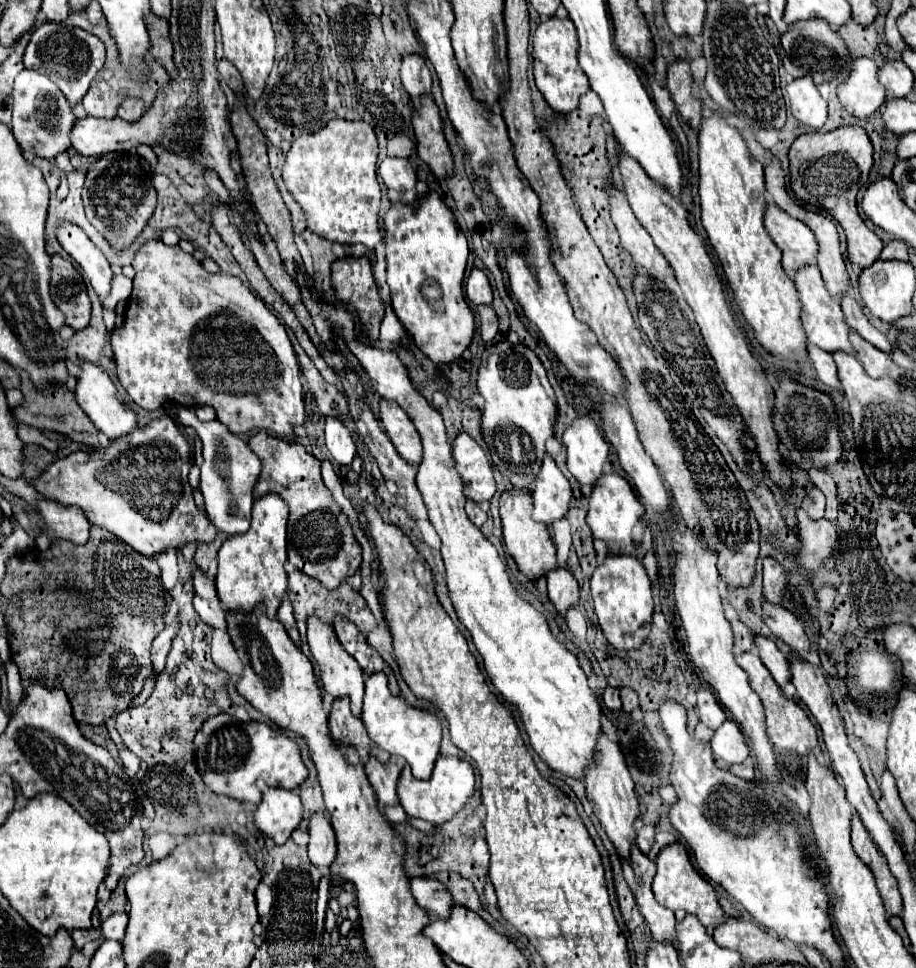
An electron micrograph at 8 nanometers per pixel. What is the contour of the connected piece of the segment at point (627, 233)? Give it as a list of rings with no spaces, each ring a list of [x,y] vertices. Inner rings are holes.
[[[612,186],[612,198],[610,198],[610,214],[618,228],[622,246],[632,254],[634,262],[644,266],[652,278],[658,278],[664,282],[668,276],[674,276],[670,270],[670,264],[666,258],[656,250],[650,234],[642,230],[642,224],[636,220],[626,196],[622,190]]]

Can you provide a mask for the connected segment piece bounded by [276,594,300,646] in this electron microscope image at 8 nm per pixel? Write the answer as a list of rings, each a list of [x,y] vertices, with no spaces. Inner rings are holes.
[[[288,594],[284,596],[284,600],[282,600],[280,608],[278,608],[276,618],[284,624],[284,628],[286,628],[288,636],[290,636],[290,640],[292,640],[296,646],[300,646],[300,636],[298,636],[298,628],[294,626],[294,624],[296,624],[296,620],[294,620],[294,612],[292,612],[292,604],[290,604]]]

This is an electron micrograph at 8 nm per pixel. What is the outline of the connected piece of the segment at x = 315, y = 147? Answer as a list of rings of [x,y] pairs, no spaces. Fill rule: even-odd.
[[[332,120],[314,134],[304,134],[294,140],[282,178],[294,200],[302,206],[308,228],[340,244],[364,244],[370,250],[382,240],[378,228],[380,186],[376,180],[378,142],[370,124]]]

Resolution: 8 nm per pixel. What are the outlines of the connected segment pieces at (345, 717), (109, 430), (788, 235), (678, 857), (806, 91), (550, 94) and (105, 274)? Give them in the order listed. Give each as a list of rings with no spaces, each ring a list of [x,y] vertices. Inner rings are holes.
[[[346,698],[336,700],[332,704],[330,712],[330,736],[336,742],[336,746],[354,746],[358,752],[362,752],[366,758],[376,756],[382,764],[390,760],[390,754],[384,754],[366,734],[366,728],[360,718],[354,718],[350,714],[350,704]]]
[[[82,362],[82,374],[80,374],[80,380],[76,386],[76,400],[78,400],[80,408],[88,414],[88,418],[94,422],[94,426],[100,432],[104,432],[110,440],[126,436],[128,432],[134,432],[138,428],[136,412],[118,398],[118,388],[110,380],[110,376],[90,362]]]
[[[778,206],[766,208],[766,230],[774,244],[782,250],[782,268],[792,278],[800,268],[816,264],[818,242],[804,222],[788,216]]]
[[[674,842],[666,848],[660,850],[658,858],[656,858],[656,876],[654,876],[654,882],[652,882],[652,892],[656,896],[656,900],[670,908],[670,910],[686,910],[688,914],[696,914],[698,920],[704,924],[704,926],[720,926],[726,916],[722,912],[722,908],[718,906],[718,900],[716,900],[716,894],[714,894],[714,888],[710,886],[710,882],[706,882],[696,870],[694,866],[690,864],[690,858],[688,858],[688,852],[682,844]]]
[[[798,78],[788,84],[786,90],[790,96],[792,116],[802,124],[820,130],[826,122],[826,102],[816,90],[812,78]]]
[[[548,18],[546,22],[542,22],[536,32],[534,32],[534,42],[532,42],[534,50],[534,78],[536,78],[536,86],[538,90],[544,94],[546,102],[562,114],[572,112],[574,108],[578,108],[578,98],[590,90],[590,82],[586,78],[586,74],[582,72],[582,68],[578,66],[578,38],[574,34],[574,24],[568,18]]]
[[[64,224],[58,228],[58,240],[64,250],[80,264],[80,268],[90,276],[90,284],[100,298],[110,294],[112,270],[104,254],[92,244],[92,240],[74,224]]]

